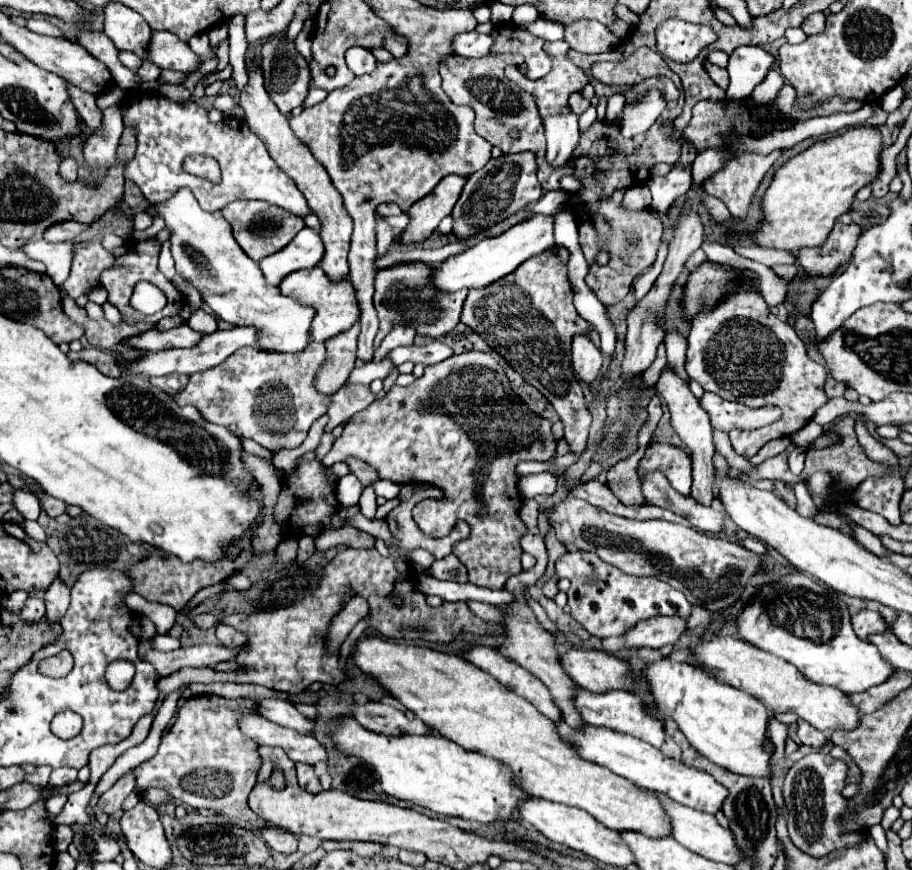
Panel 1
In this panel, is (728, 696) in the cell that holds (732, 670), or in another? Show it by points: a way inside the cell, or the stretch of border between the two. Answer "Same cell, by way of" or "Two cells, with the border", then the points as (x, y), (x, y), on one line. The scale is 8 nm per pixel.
Two cells, with the border (705, 670), (705, 672), (716, 677), (718, 681), (723, 681), (734, 687), (734, 689), (750, 693), (756, 699)

